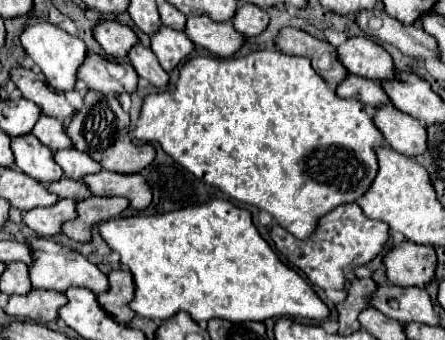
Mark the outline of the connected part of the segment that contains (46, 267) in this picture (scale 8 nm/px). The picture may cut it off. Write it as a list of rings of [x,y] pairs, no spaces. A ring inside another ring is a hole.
[[[29,236],[27,246],[31,248],[31,254],[33,254],[33,262],[29,266],[29,278],[31,278],[33,288],[65,292],[71,286],[81,286],[81,288],[91,290],[93,294],[105,292],[107,276],[95,264],[91,264],[83,254],[79,254],[77,250],[65,248],[65,246],[57,244],[57,242],[53,242],[53,240],[37,238],[37,236]]]

